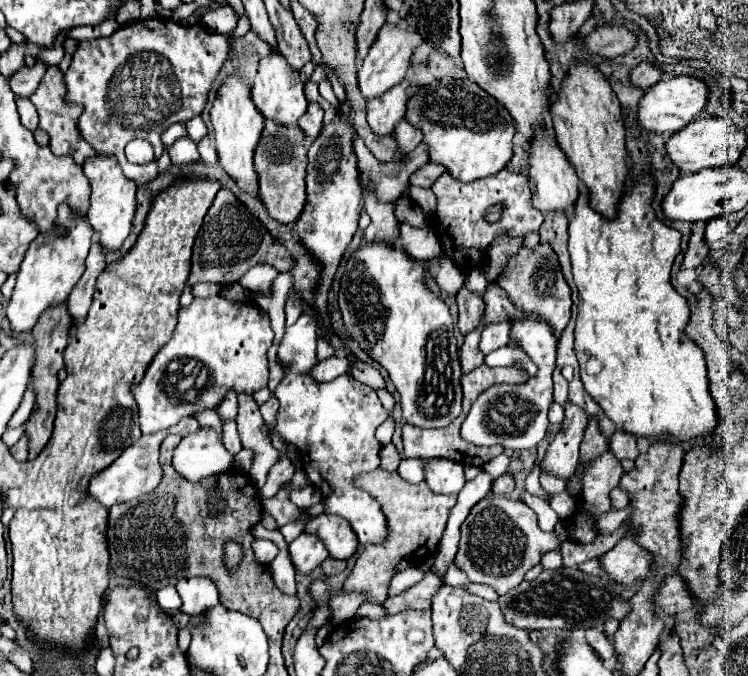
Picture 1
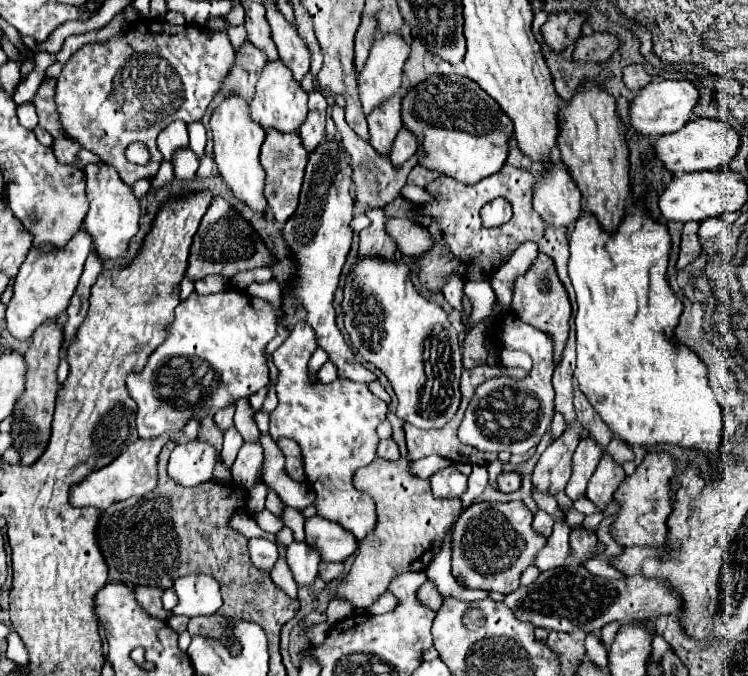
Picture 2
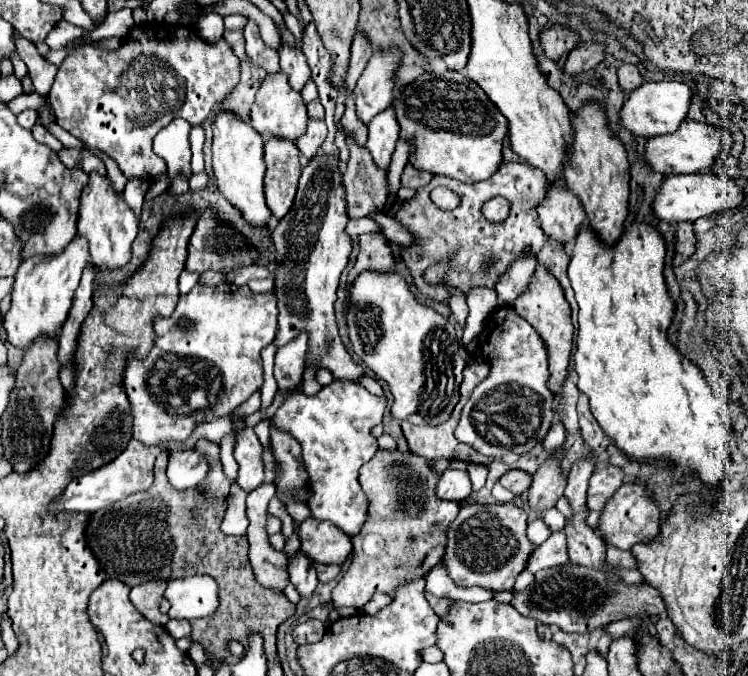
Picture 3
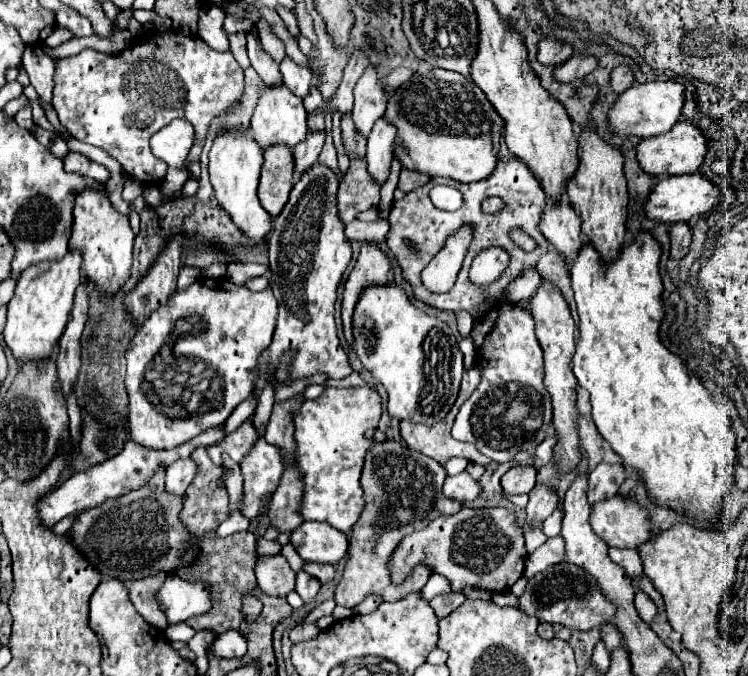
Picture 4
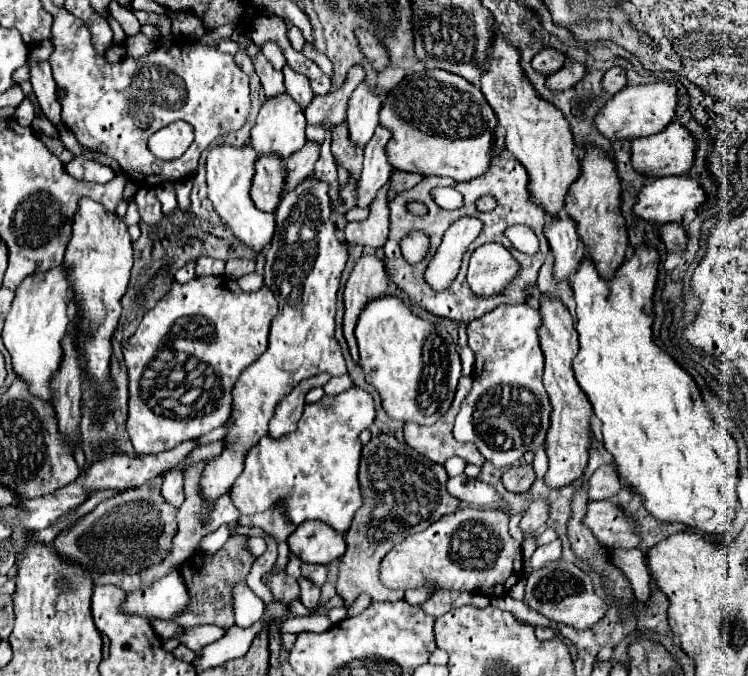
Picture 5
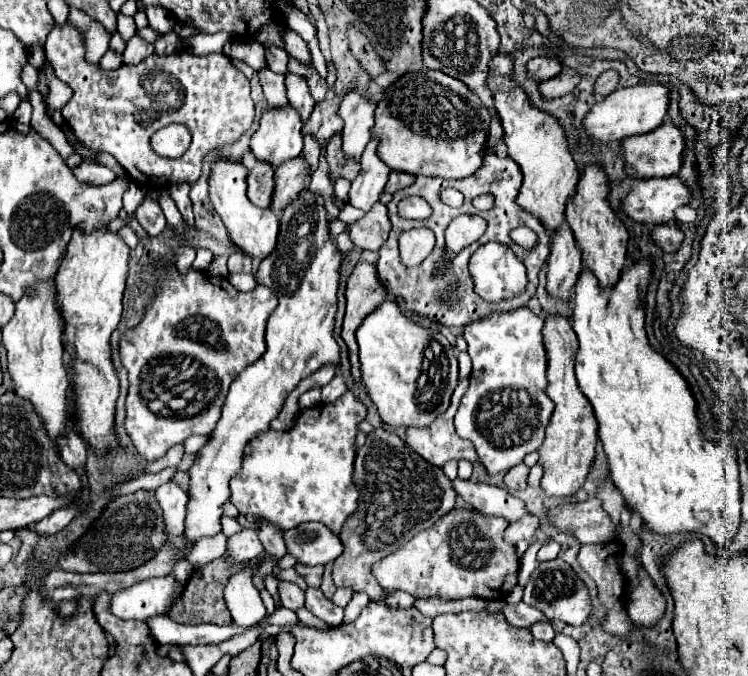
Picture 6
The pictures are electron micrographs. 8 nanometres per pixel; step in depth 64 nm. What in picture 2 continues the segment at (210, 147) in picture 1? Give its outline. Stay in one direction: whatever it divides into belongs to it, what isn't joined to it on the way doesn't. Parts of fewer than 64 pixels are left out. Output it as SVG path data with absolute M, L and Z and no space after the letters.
M204 152L202 160L200 160L200 168L198 168L198 176L210 176L216 168L216 162L212 156L208 156L208 152Z

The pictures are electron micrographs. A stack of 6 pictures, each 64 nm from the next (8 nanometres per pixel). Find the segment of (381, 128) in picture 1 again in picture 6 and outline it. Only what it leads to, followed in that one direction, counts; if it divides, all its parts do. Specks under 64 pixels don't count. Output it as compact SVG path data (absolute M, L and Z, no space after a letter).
M374 136L362 158L360 158L360 164L362 164L362 170L358 174L358 178L352 182L352 188L350 188L350 204L354 208L362 208L364 212L368 212L368 208L372 208L372 204L380 198L386 182L388 182L388 174L390 174L390 168L380 160L376 148L378 148L378 142L380 138Z

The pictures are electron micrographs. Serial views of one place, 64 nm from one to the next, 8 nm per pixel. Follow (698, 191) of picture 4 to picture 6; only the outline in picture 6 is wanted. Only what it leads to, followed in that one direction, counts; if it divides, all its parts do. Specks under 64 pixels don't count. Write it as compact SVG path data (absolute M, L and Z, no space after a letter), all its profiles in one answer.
M670 176L670 178L648 178L648 180L636 180L632 186L632 192L624 198L624 212L642 224L668 224L674 220L674 212L678 206L686 206L692 200L690 188L684 184L682 178Z

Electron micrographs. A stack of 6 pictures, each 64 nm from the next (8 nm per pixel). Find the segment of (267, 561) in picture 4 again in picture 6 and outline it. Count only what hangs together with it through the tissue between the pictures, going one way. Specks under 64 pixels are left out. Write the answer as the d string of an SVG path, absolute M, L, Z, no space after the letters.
M280 582L278 596L284 608L298 610L300 606L304 606L304 590L300 590L300 586L296 586L294 582Z

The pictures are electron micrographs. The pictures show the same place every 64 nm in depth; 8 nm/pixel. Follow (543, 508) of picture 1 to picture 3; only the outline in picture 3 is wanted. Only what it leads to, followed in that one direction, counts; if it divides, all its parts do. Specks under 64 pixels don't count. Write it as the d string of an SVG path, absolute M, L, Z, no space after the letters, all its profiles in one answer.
M540 518L540 520L534 520L534 522L528 524L528 538L530 538L530 542L536 544L536 546L540 546L550 534L552 534L552 530L544 524L542 518Z

